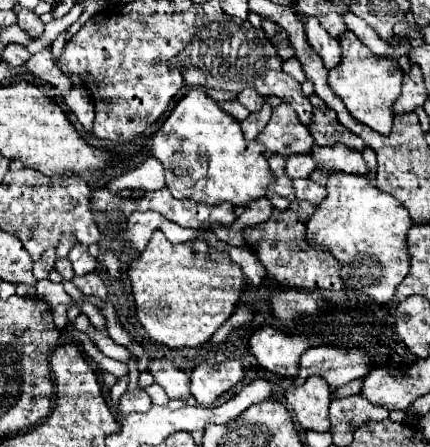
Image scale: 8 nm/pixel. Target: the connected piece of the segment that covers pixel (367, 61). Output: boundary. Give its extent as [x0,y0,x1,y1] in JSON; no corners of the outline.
[328,31,404,135]

